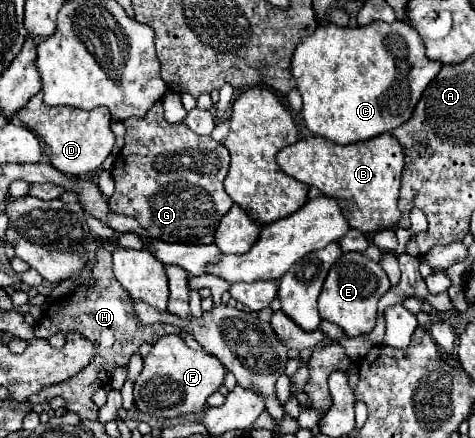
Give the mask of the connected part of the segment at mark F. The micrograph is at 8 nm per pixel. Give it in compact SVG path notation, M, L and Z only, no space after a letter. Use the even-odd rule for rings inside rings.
M169 334L153 344L143 360L143 370L135 380L135 408L153 418L179 418L205 410L207 398L219 390L225 380L225 366L205 350L189 348L177 334Z

